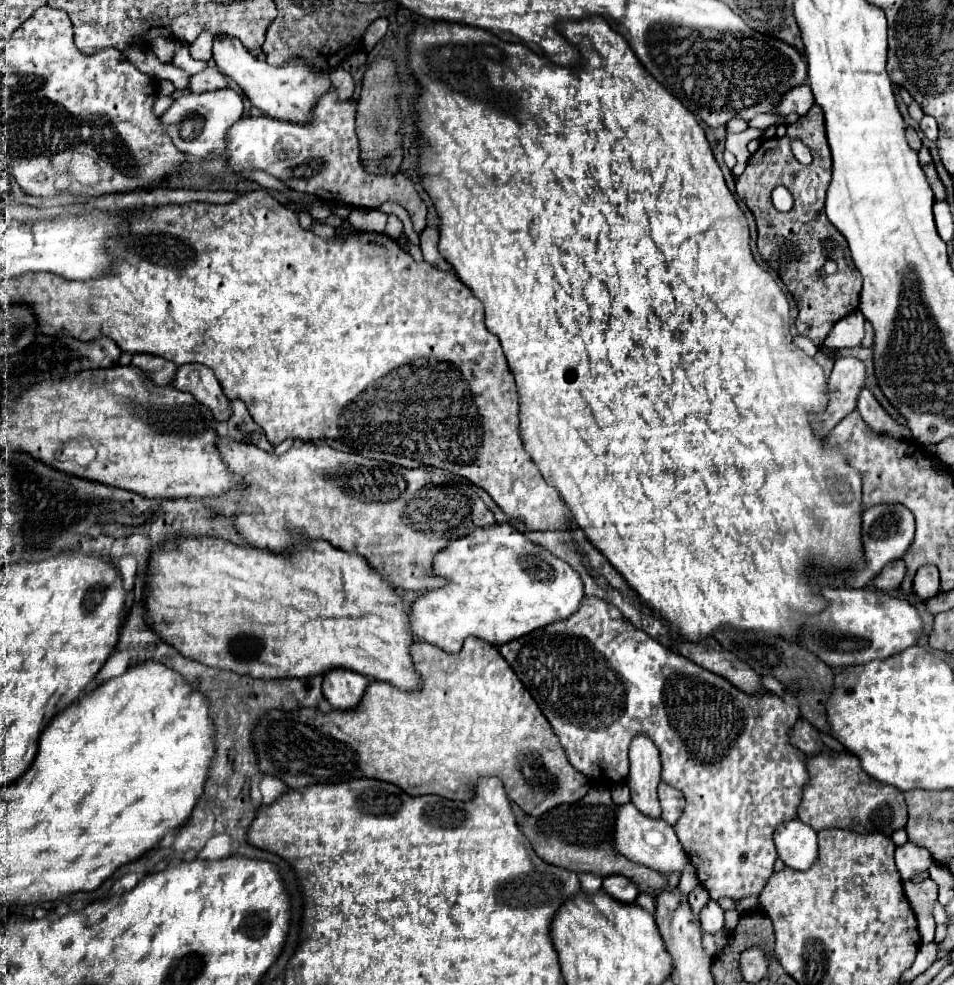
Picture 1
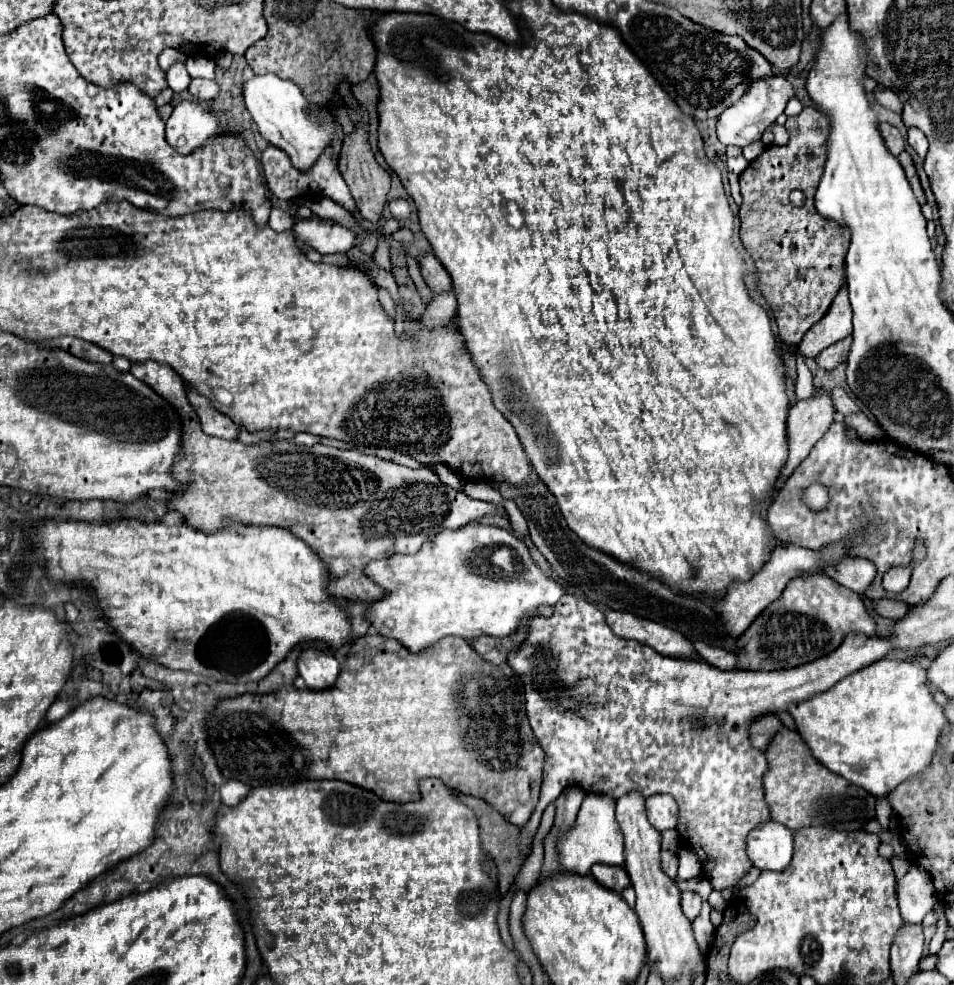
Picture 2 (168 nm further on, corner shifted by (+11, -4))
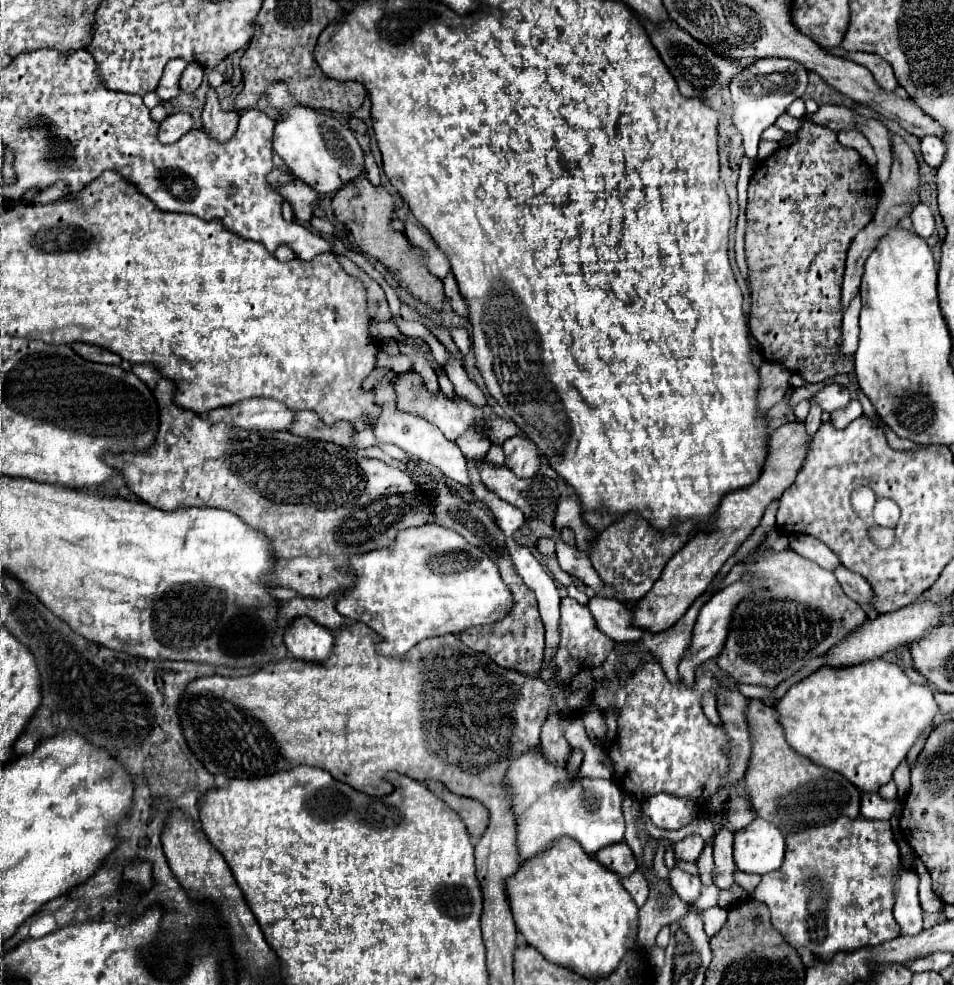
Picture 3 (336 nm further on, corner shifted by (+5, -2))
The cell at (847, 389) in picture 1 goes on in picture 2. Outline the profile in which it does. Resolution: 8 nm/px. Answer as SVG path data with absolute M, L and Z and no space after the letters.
M820 388L814 396L796 402L788 412L788 446L790 454L786 466L782 470L782 478L778 486L794 472L794 468L810 454L812 446L824 436L828 426L834 422L834 404L830 392Z

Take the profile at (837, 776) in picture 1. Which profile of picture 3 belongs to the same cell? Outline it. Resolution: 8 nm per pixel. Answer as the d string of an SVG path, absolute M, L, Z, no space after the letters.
M748 700L746 724L750 728L752 754L746 770L746 792L752 798L756 816L770 820L780 832L800 832L810 826L824 826L838 816L846 814L856 818L860 814L860 790L850 784L842 774L816 766L806 756L794 752L780 730L776 710L764 706L760 700Z

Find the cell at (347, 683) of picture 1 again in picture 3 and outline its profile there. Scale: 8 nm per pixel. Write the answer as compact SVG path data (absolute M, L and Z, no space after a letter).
M302 616L284 628L284 644L292 656L322 662L332 652L332 632L318 622Z

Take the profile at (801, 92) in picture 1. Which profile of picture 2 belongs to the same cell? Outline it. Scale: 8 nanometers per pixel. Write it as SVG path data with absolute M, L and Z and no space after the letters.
M772 76L768 80L754 82L754 86L750 86L750 90L718 118L718 140L724 146L732 144L742 148L752 142L758 142L762 138L762 132L784 112L790 98L794 98L794 88L784 76Z

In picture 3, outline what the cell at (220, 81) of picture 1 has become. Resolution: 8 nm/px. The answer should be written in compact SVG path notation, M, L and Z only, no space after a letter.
M210 88L202 110L202 130L216 142L228 142L238 128L238 120L240 120L238 112L226 112L220 108L216 92L214 88Z

